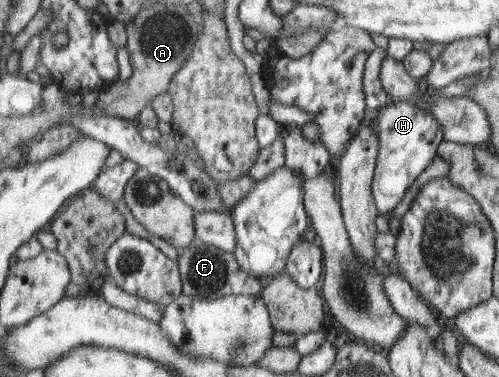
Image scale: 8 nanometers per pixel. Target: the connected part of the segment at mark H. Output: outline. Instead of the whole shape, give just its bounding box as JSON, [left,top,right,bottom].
[367,101,443,213]

